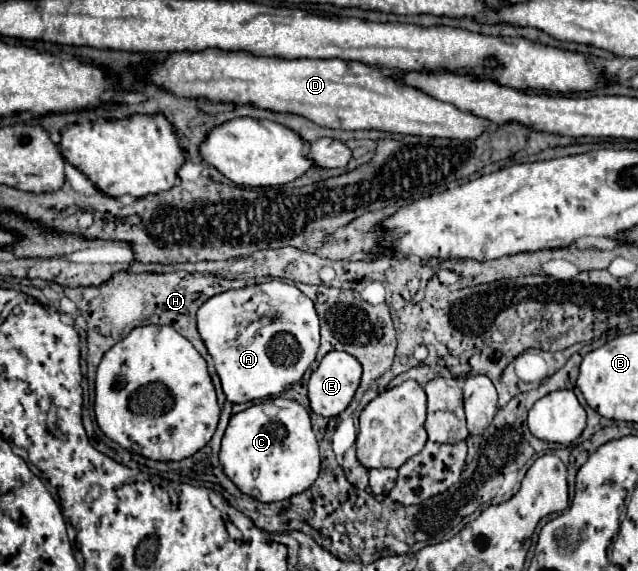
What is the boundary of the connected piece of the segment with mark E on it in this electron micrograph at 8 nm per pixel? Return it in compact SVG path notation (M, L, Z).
M336 350L328 352L318 364L318 368L312 372L308 382L308 398L312 412L318 416L338 416L340 412L344 412L346 406L352 402L352 396L360 384L360 376L362 376L362 366L354 356Z

